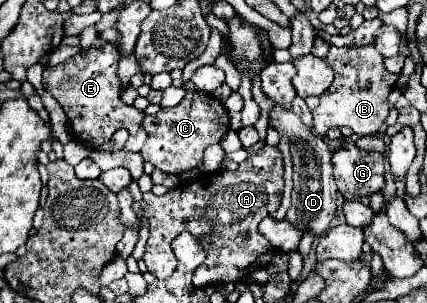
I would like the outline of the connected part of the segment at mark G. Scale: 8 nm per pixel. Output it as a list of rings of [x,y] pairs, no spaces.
[[[346,140],[340,146],[340,150],[334,152],[332,164],[334,164],[334,178],[338,184],[338,192],[342,192],[346,200],[358,200],[364,194],[370,196],[384,188],[384,156],[380,152],[362,150],[352,140]]]

